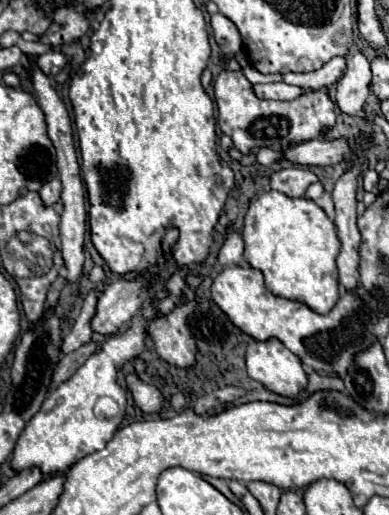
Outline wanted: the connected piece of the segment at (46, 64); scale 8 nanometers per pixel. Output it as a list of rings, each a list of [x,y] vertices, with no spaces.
[[[48,50],[46,54],[38,56],[36,64],[40,66],[40,70],[48,76],[56,76],[64,66],[66,66],[66,56],[60,50]]]

